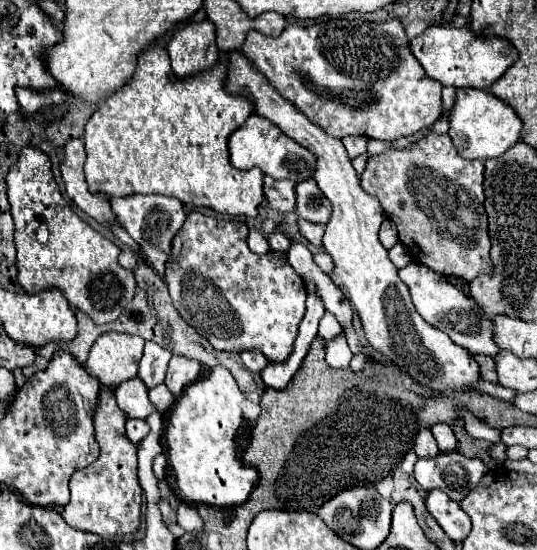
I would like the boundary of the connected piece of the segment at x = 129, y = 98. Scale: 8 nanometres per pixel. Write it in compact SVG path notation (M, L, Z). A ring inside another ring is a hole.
M148 47L140 53L132 79L122 89L108 95L84 127L84 173L88 189L90 193L104 193L108 197L156 193L176 197L184 205L208 207L222 215L256 217L258 205L264 201L264 173L260 169L240 171L228 161L228 137L250 115L250 105L242 105L242 101L234 101L234 97L226 97L226 93L222 93L222 65L216 63L206 73L176 79L170 69L168 51L164 47Z

